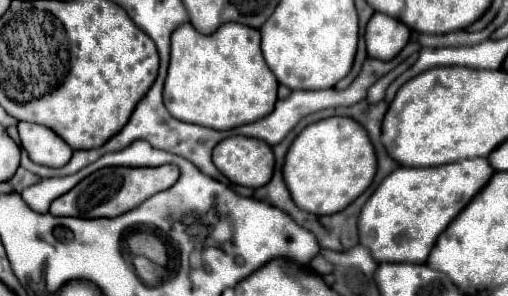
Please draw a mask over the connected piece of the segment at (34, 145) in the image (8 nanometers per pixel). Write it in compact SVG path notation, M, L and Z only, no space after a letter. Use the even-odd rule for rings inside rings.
M18 123L20 143L28 151L30 159L38 165L60 167L66 165L72 157L70 145L58 137L52 129L36 123Z

